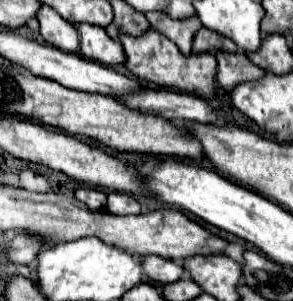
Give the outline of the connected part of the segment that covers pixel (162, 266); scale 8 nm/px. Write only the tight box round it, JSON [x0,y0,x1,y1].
[142,256,188,284]

